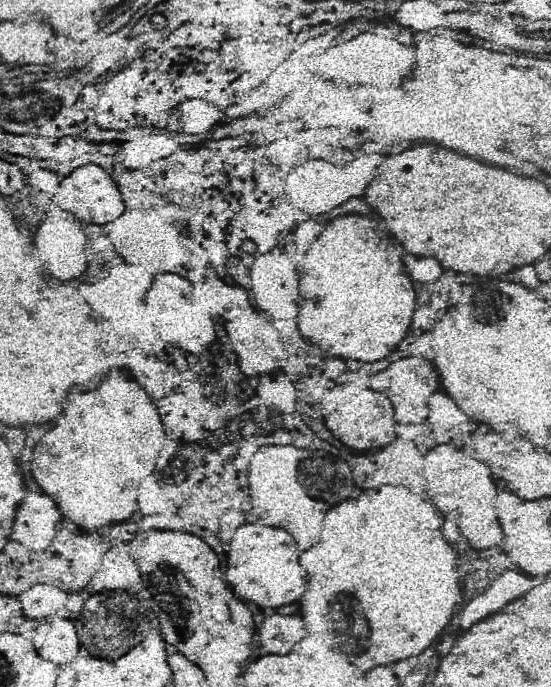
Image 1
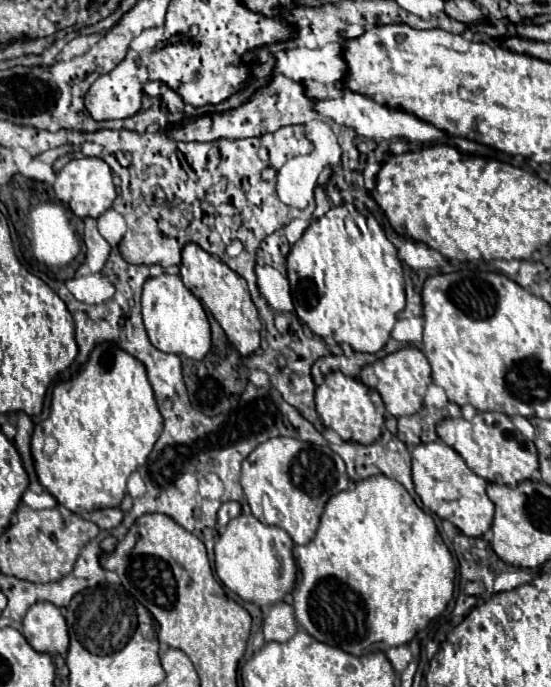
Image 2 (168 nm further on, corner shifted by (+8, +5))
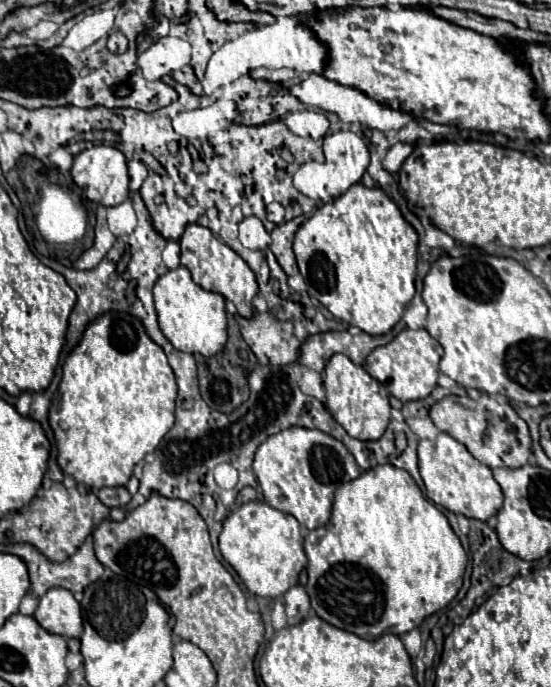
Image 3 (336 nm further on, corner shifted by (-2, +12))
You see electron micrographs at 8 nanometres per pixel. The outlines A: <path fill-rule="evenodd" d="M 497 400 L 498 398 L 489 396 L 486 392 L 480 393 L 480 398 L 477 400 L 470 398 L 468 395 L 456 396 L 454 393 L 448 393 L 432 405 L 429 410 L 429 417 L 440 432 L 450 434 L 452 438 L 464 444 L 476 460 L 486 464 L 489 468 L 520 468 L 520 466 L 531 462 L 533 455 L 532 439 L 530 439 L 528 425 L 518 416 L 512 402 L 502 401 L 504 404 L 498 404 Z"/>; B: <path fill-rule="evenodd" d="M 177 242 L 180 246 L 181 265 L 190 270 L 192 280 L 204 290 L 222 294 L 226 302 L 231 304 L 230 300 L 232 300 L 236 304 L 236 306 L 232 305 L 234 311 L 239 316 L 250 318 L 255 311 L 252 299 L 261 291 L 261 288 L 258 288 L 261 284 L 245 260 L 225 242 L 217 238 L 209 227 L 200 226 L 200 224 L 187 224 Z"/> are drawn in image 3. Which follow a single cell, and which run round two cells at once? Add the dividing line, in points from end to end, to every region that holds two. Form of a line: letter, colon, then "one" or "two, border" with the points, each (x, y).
A: one
B: one

